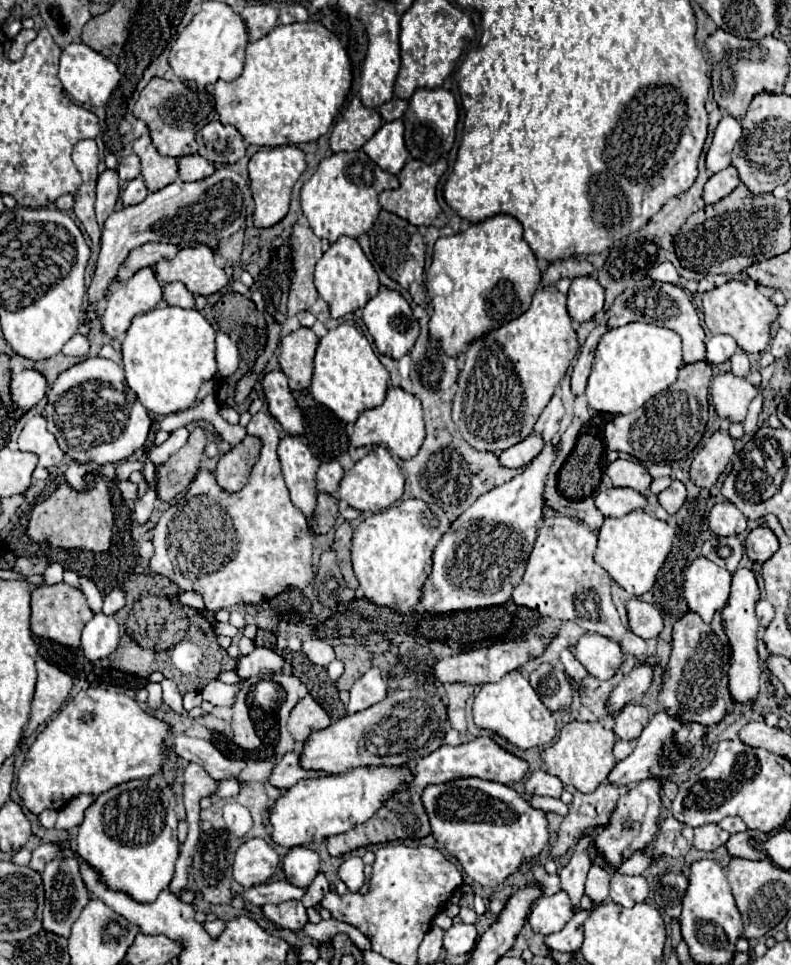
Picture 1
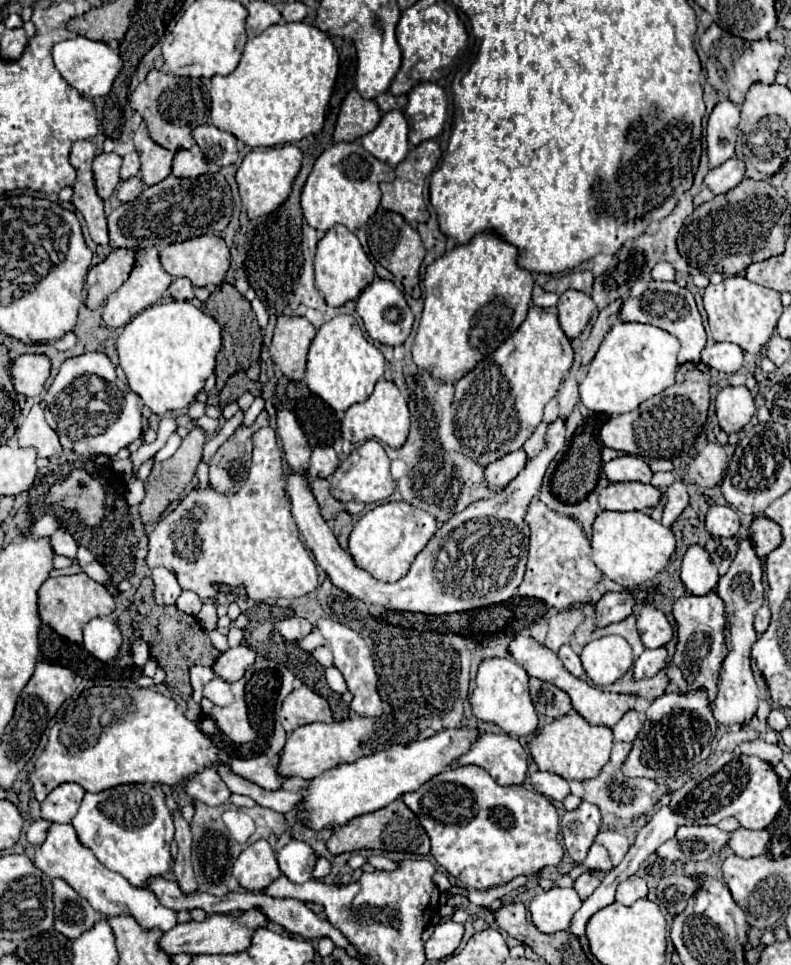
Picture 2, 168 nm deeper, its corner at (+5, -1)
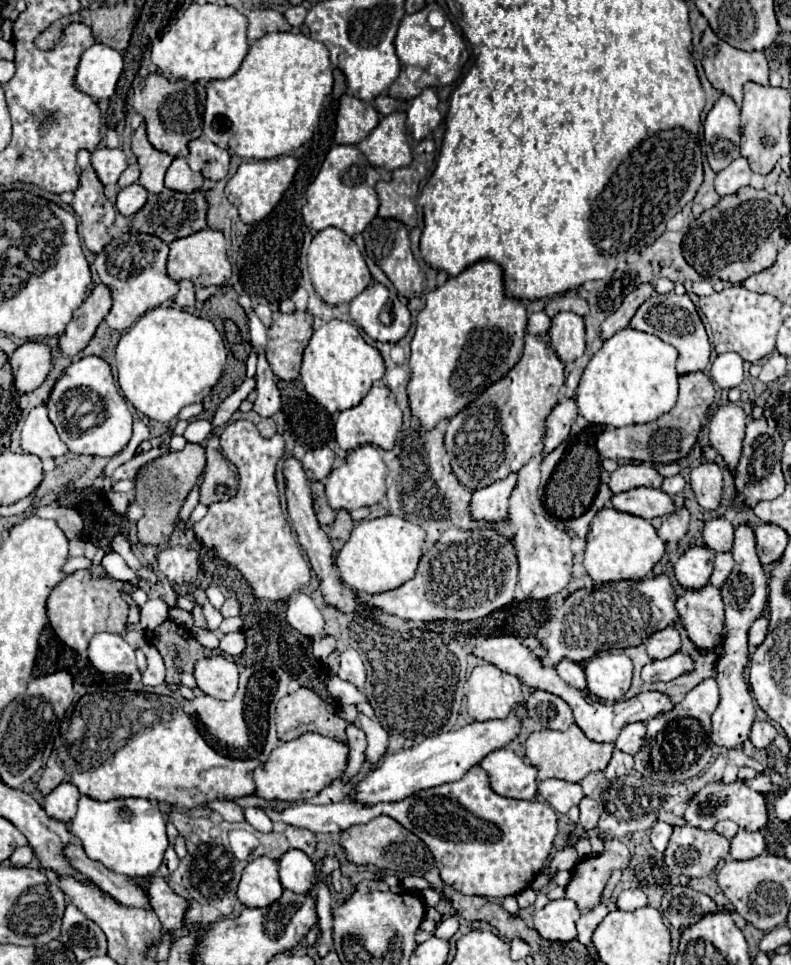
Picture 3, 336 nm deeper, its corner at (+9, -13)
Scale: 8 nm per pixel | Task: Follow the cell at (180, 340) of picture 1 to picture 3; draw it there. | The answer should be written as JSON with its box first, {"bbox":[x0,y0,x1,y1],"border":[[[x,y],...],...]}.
{"bbox":[116,306,224,422],"border":[[[172,306],[148,310],[120,336],[116,346],[118,384],[126,400],[156,422],[172,422],[184,406],[208,396],[224,362],[224,340],[214,324]]]}

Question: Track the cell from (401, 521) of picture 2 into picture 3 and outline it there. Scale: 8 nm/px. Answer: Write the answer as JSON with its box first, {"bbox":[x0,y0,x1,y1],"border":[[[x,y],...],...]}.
{"bbox":[336,514,426,594],"border":[[[392,514],[374,520],[364,520],[352,530],[350,540],[338,552],[336,568],[340,570],[342,580],[354,590],[366,594],[394,590],[414,576],[418,560],[422,556],[424,538],[426,532],[420,526]]]}

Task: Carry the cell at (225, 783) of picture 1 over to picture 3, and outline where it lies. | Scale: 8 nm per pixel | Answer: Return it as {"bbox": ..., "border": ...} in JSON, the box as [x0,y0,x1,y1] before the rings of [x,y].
{"bbox":[244,808,272,832],"border":[[[244,808],[244,818],[248,824],[252,824],[260,832],[272,830],[272,822],[268,820],[268,816],[264,816],[264,812],[260,812],[260,808]]]}

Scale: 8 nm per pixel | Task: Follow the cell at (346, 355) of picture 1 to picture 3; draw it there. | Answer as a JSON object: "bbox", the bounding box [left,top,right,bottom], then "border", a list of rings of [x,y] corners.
{"bbox":[300,320,384,414],"border":[[[332,320],[322,324],[304,350],[300,380],[304,390],[322,404],[330,414],[344,412],[362,402],[374,382],[384,376],[384,360],[380,352],[364,342],[354,324]]]}

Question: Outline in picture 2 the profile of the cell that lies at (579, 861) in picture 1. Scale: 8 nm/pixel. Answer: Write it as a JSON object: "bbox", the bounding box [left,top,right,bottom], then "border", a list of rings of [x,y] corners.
{"bbox":[560,802,600,874],"border":[[[582,802],[576,810],[566,812],[562,816],[562,834],[564,834],[564,848],[570,854],[570,862],[564,862],[560,872],[568,874],[576,862],[584,860],[588,848],[592,846],[600,828],[600,808],[596,804]]]}

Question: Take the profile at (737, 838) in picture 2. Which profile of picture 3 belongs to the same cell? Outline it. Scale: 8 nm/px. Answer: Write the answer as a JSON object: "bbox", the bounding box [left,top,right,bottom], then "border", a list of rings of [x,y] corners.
{"bbox":[730,830,766,860],"border":[[[740,830],[730,840],[730,856],[734,860],[752,860],[766,852],[766,840],[762,832],[746,832]]]}

